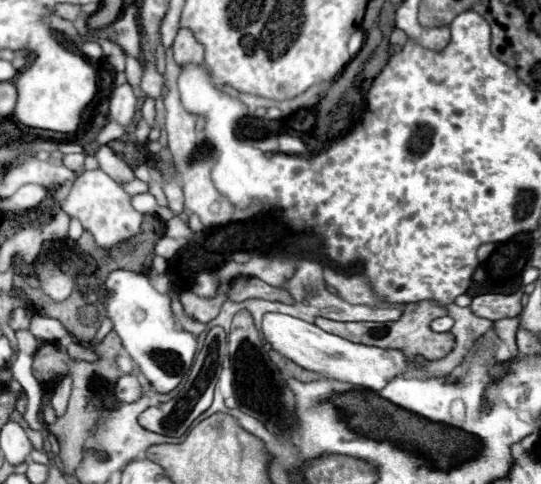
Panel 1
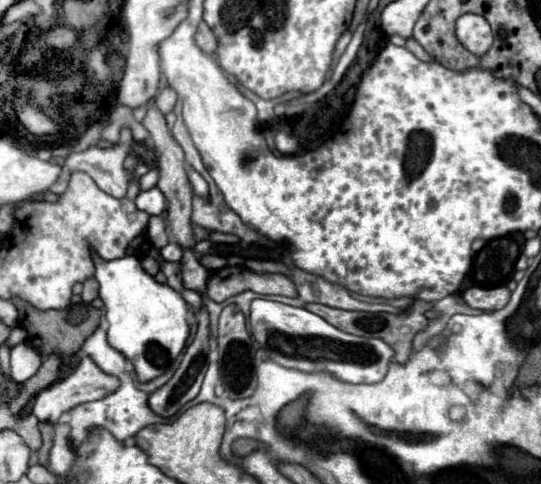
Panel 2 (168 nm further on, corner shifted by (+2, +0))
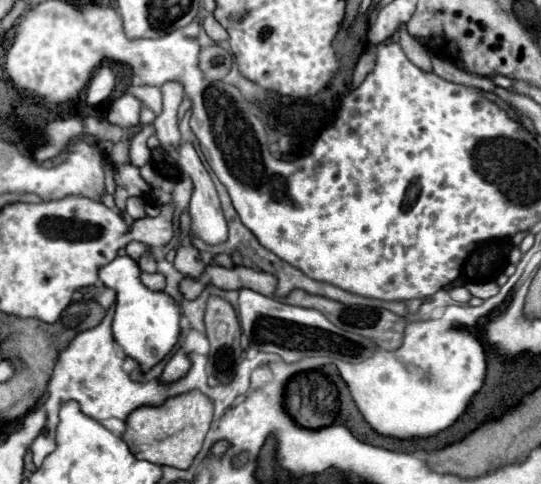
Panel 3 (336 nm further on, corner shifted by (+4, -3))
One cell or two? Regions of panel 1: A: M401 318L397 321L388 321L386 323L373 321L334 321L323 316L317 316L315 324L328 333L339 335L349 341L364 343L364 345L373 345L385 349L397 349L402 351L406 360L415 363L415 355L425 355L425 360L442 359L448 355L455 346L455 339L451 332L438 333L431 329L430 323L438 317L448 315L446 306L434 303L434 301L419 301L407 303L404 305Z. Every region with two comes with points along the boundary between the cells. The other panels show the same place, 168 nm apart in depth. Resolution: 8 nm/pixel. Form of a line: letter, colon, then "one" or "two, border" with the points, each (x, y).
A: one

